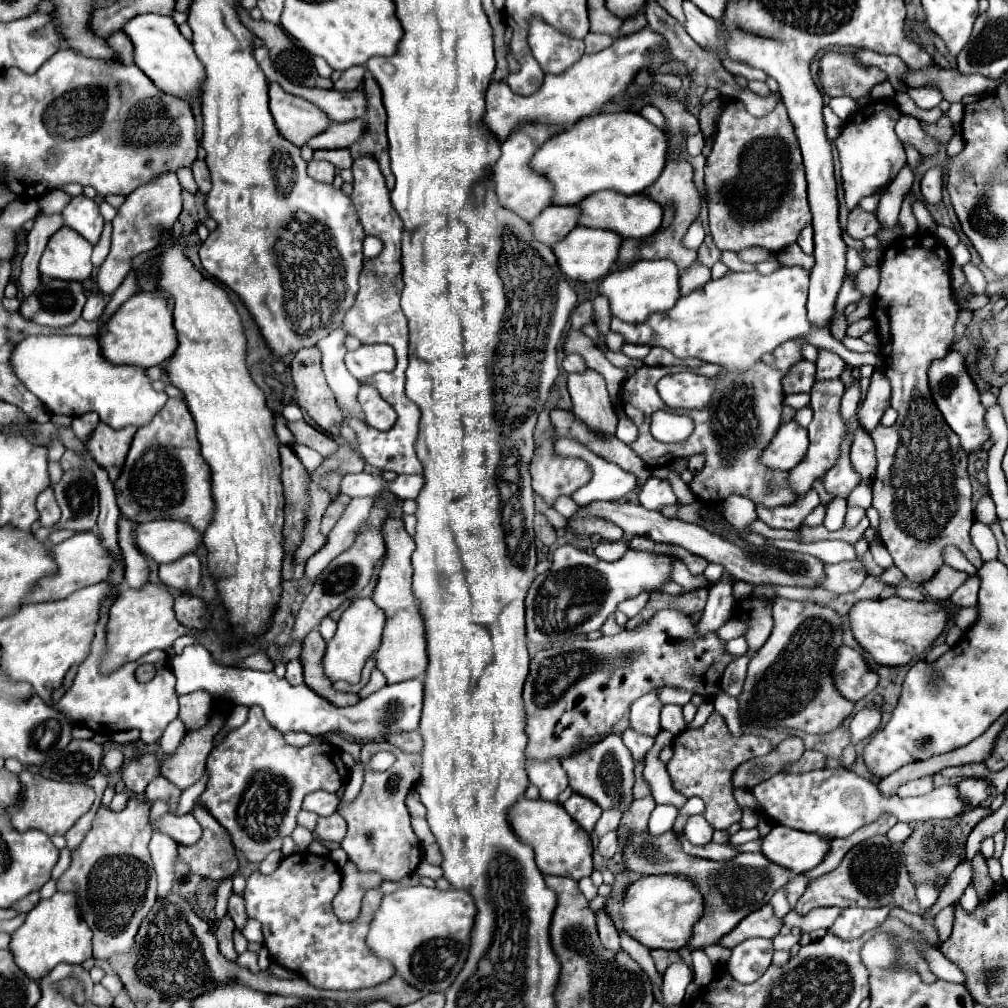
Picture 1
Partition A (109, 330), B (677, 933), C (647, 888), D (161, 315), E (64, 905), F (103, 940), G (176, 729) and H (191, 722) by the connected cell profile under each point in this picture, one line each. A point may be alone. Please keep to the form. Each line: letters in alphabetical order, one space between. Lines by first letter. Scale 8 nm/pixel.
A D
B C
E
F
G
H

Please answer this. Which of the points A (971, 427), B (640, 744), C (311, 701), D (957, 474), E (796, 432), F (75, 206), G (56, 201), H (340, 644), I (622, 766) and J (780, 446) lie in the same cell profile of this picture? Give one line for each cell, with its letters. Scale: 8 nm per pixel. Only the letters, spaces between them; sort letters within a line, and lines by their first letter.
A
B
C
D
E J
F
G
H
I

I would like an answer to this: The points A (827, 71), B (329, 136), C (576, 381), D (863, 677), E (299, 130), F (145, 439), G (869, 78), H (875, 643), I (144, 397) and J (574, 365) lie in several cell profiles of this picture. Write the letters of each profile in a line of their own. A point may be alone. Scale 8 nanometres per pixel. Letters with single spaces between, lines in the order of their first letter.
A G
B
C
D
E
F
H
I
J

